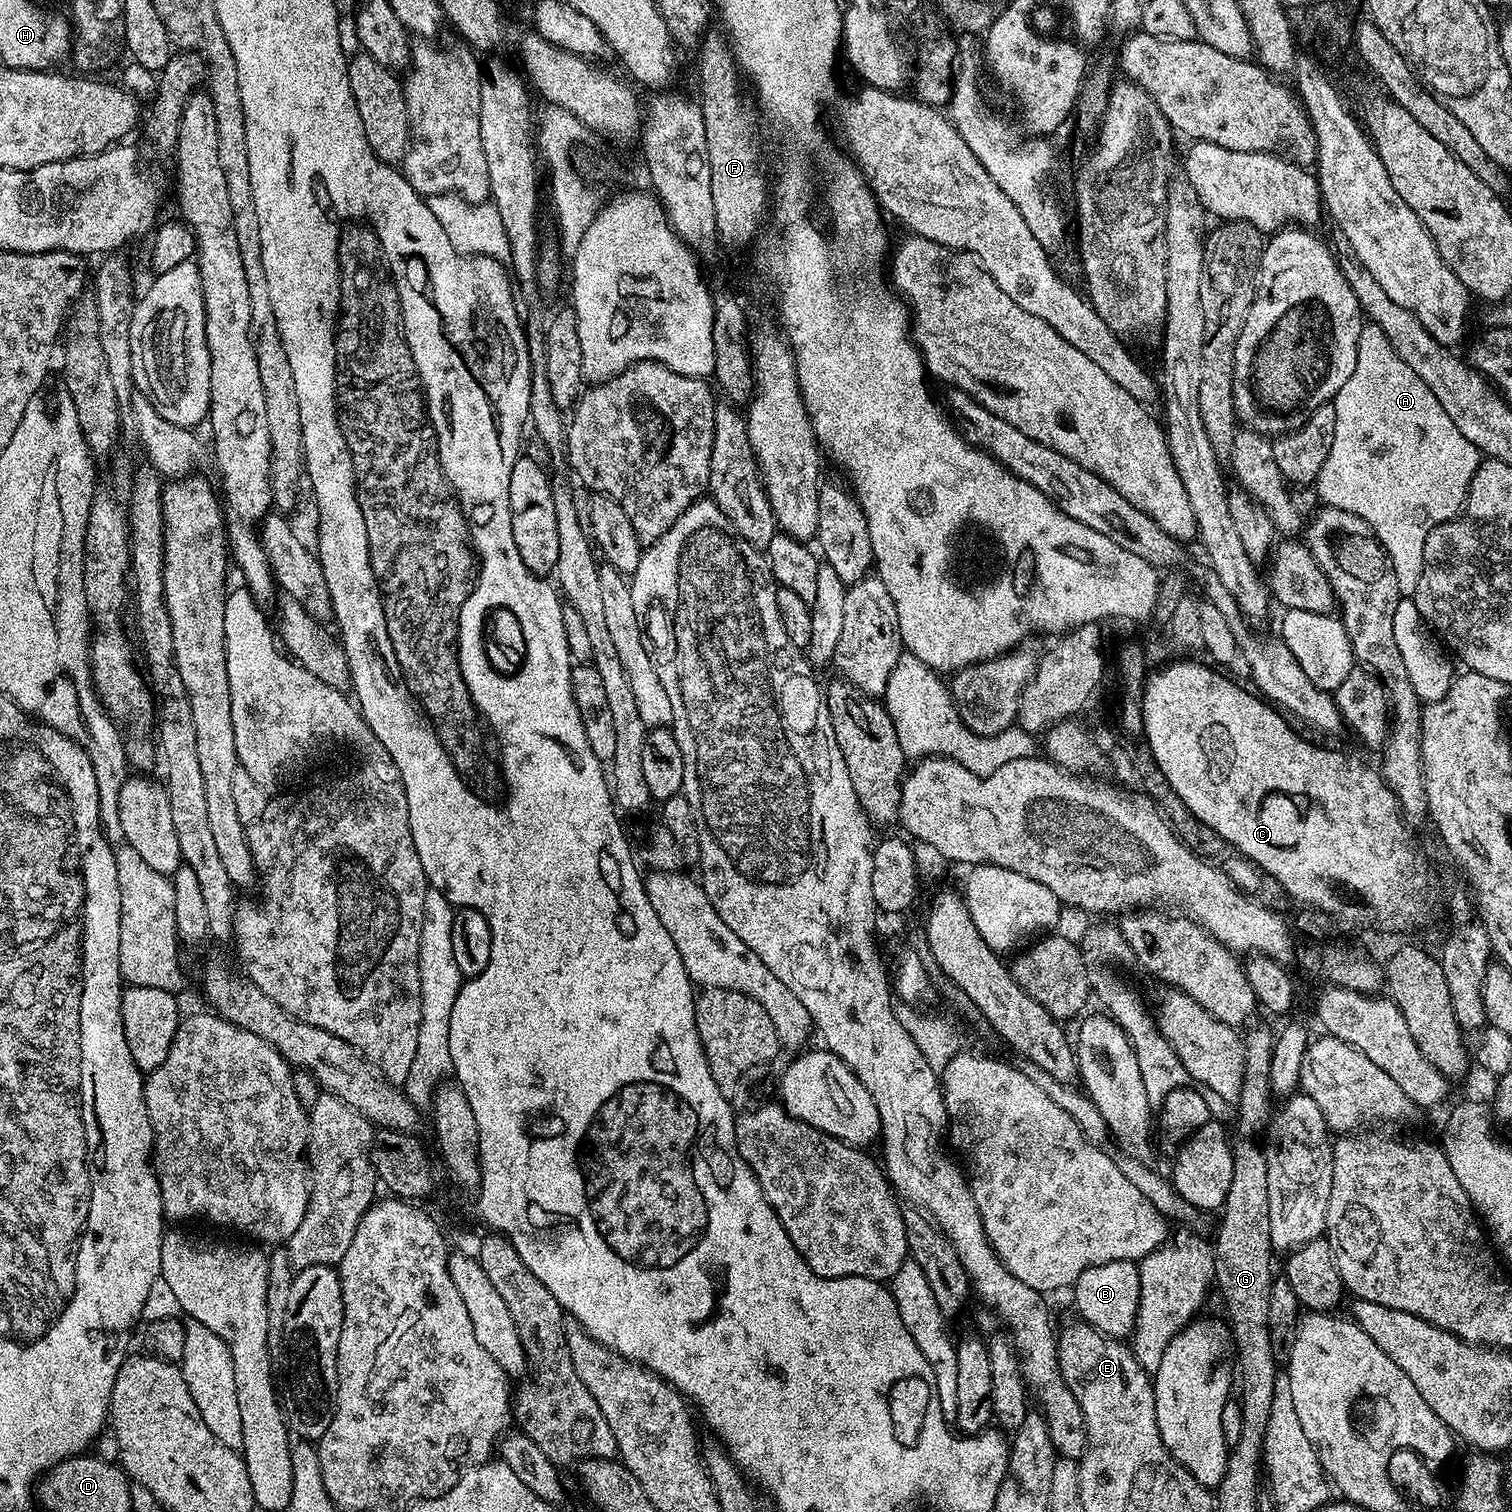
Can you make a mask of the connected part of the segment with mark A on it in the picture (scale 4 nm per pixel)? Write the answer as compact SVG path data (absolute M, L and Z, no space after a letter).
M1371 322L1361 323L1360 337L1358 338L1358 348L1356 350L1356 361L1354 362L1354 372L1338 390L1335 401L1336 421L1334 422L1334 442L1330 446L1330 454L1326 454L1326 462L1322 462L1322 470L1316 476L1315 490L1319 499L1329 508L1346 510L1350 514L1356 514L1362 518L1374 530L1374 534L1379 538L1380 545L1386 550L1390 562L1394 566L1394 578L1398 578L1398 590L1401 597L1411 598L1416 592L1418 578L1422 578L1422 566L1424 565L1424 543L1432 528L1445 524L1447 520L1453 519L1463 509L1464 499L1468 496L1468 487L1478 470L1482 459L1482 453L1462 436L1461 431L1454 422L1450 420L1438 398L1430 392L1430 387L1418 378L1410 366L1406 366L1394 348L1390 344L1389 338Z

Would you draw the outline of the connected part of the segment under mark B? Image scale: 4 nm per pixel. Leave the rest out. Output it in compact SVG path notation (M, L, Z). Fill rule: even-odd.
M1133 1260L1102 1263L1088 1267L1072 1287L1079 1316L1085 1323L1112 1339L1129 1337L1136 1326L1138 1302L1141 1296L1139 1265Z

